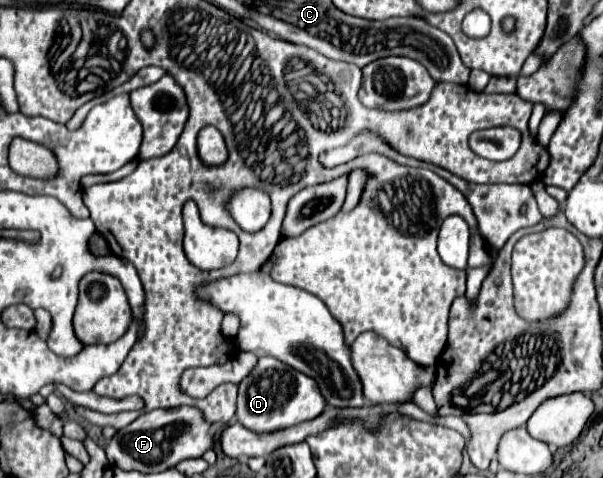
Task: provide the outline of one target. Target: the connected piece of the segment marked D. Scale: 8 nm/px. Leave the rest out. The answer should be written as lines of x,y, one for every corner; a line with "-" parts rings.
260,357
254,371
238,385
236,417
254,433
270,433
318,417
324,405
326,401
314,379
308,379
304,373
286,367
286,363
278,363
274,357

